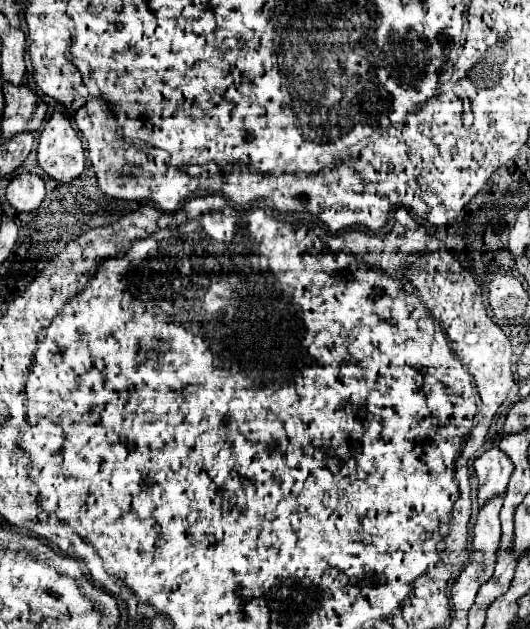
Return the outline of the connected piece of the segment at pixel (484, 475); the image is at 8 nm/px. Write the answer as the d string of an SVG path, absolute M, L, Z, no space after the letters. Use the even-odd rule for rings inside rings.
M492 447L476 457L474 469L478 477L478 505L486 505L486 501L492 497L506 493L514 465L510 459L506 459L506 453L502 453L498 447Z

